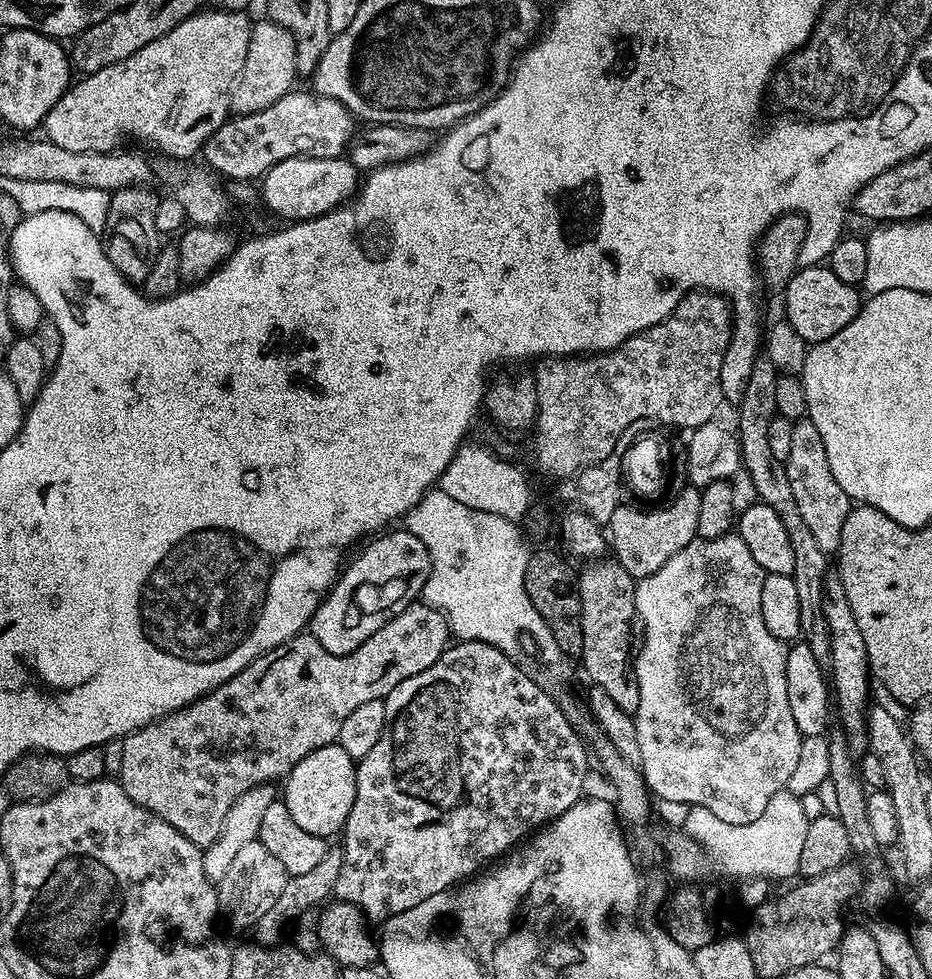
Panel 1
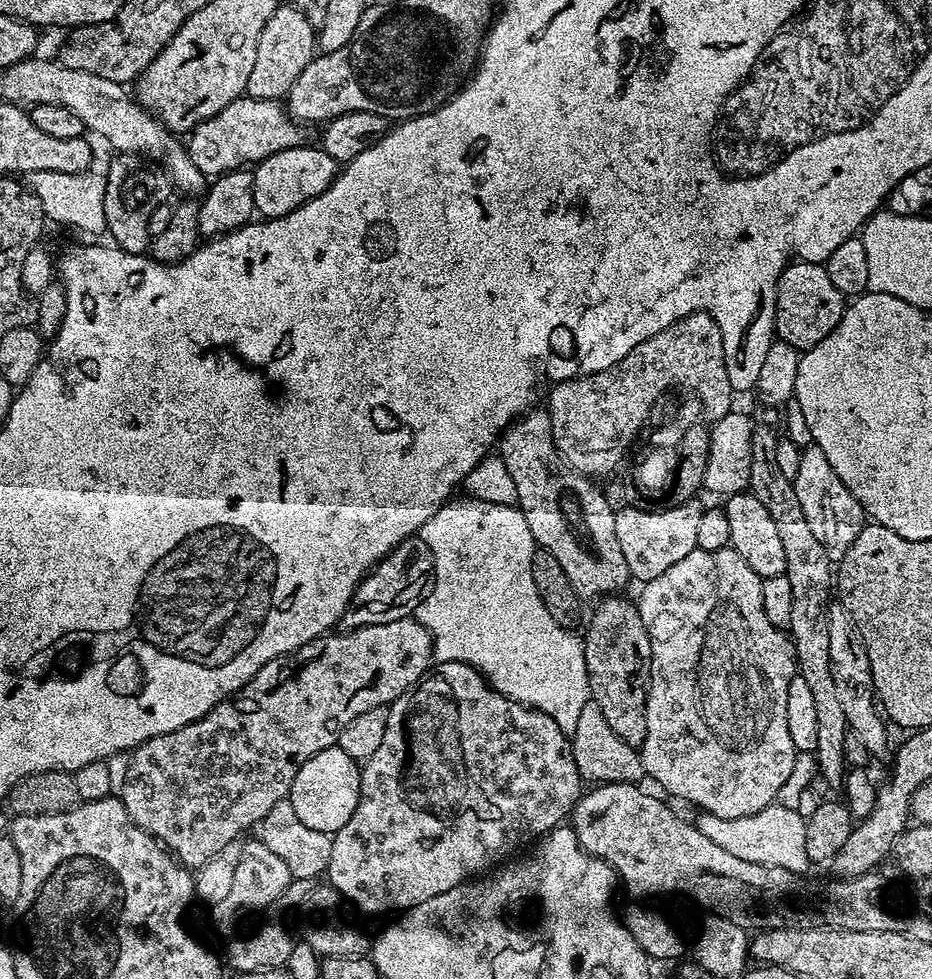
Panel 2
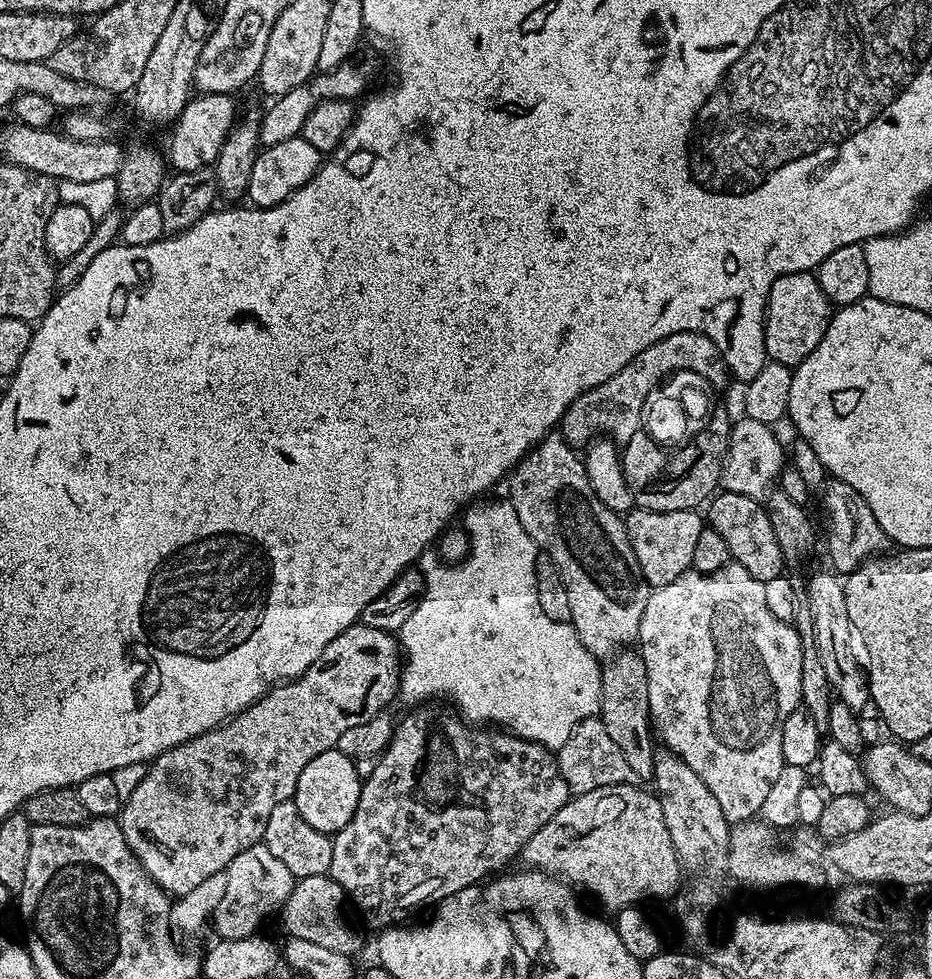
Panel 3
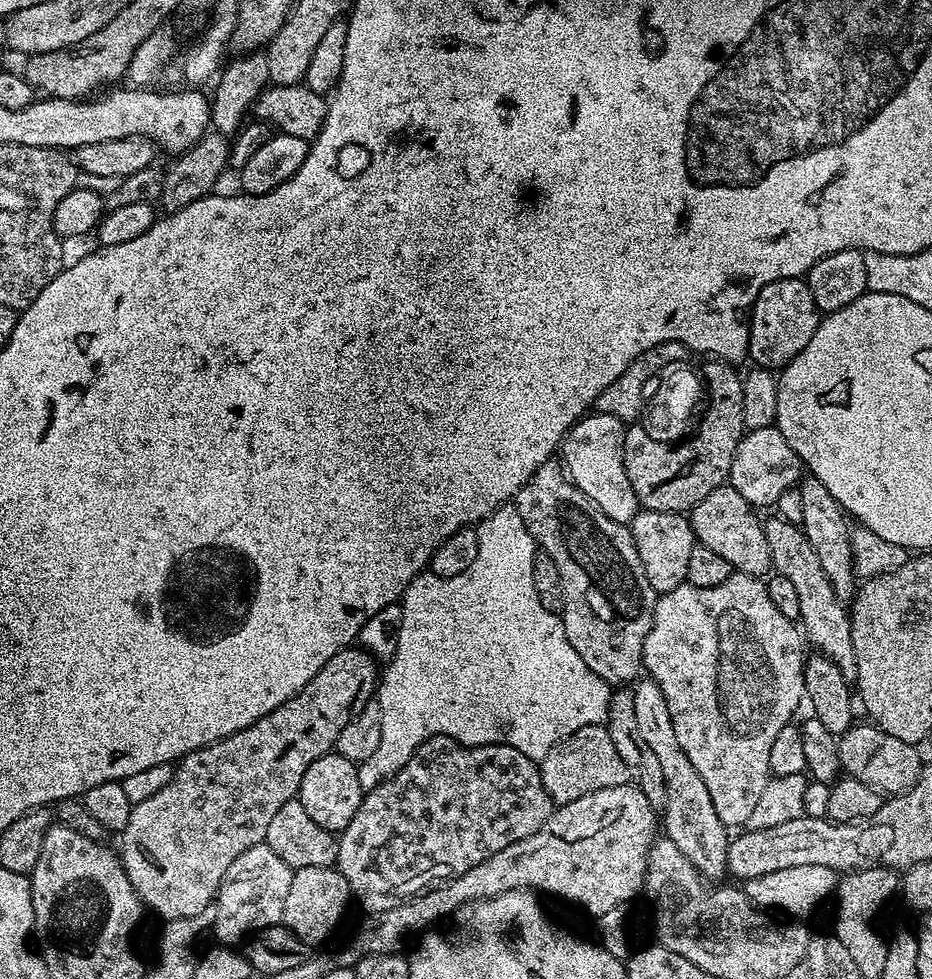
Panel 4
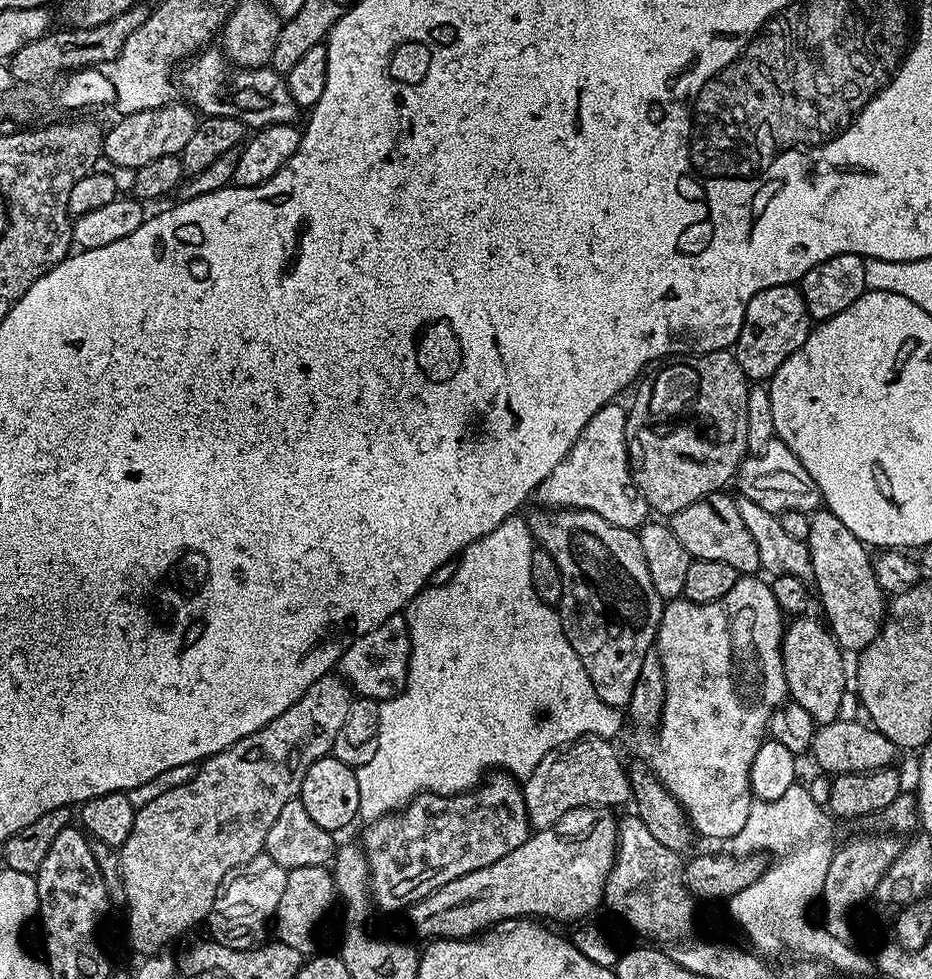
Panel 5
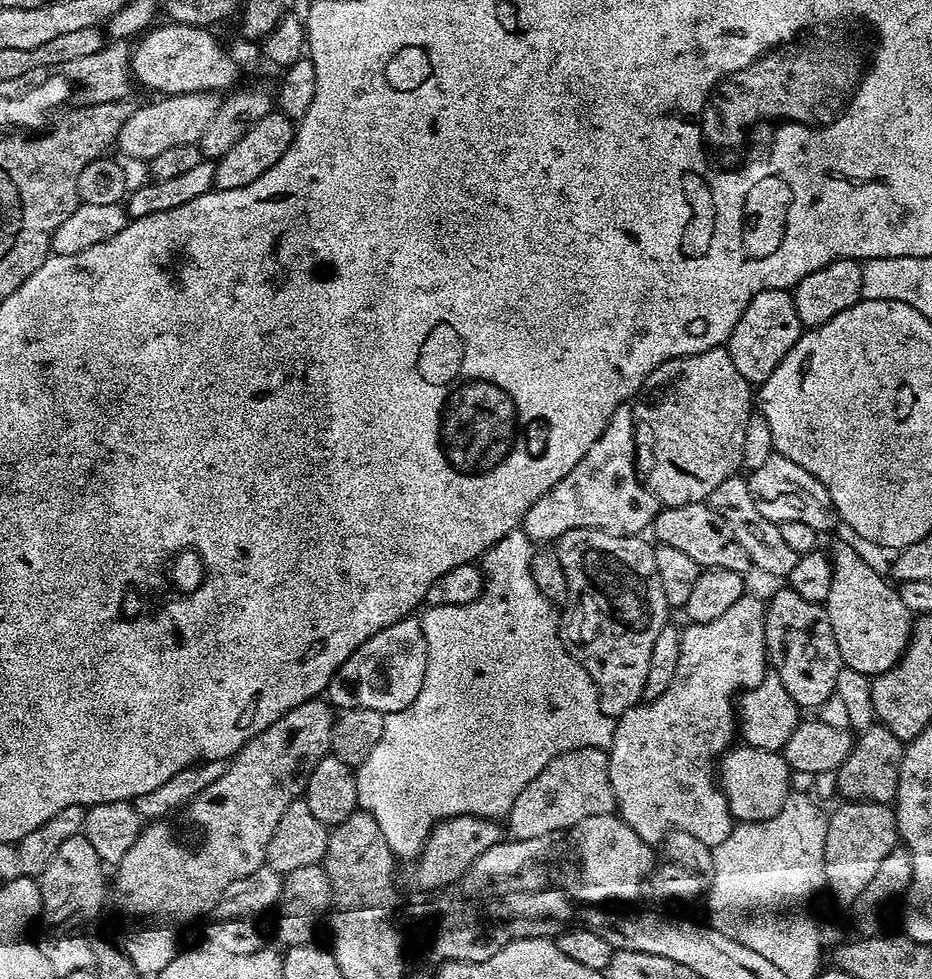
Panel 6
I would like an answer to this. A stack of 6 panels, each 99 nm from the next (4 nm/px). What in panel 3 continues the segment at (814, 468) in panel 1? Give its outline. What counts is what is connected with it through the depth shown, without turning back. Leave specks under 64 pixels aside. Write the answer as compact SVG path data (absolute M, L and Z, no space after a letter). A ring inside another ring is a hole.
M835 478L829 479L819 493L820 504L824 507L824 532L828 535L828 560L837 573L847 574L863 564L865 560L887 553L890 548L888 536L878 526L878 518L874 518L874 510L846 482Z

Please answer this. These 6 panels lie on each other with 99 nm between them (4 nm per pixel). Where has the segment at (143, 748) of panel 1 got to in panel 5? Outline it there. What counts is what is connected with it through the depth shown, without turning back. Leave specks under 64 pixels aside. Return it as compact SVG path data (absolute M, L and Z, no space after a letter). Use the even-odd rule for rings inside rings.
M329 674L318 678L318 682L314 682L314 686L310 686L310 690L306 690L306 694L302 694L302 698L298 698L298 702L294 702L294 706L290 706L290 710L278 714L278 718L274 718L266 726L262 726L262 730L234 742L234 746L209 756L197 767L194 778L190 778L190 782L186 782L182 786L174 786L174 790L169 790L168 793L161 794L159 798L154 798L154 802L149 802L146 806L136 809L130 838L126 838L126 842L118 851L122 862L122 882L126 886L128 944L137 952L137 957L147 958L157 955L161 950L167 949L164 947L175 936L182 935L187 928L192 928L195 924L200 924L203 920L207 921L211 917L214 898L218 894L218 886L222 882L222 878L226 878L226 874L230 874L230 870L234 870L234 866L242 866L242 862L250 862L250 858L264 852L266 834L270 834L270 826L274 826L274 821L278 819L278 813L282 811L282 806L286 806L286 802L299 797L302 778L306 778L306 770L310 770L310 766L314 766L314 762L318 762L318 758L331 753L334 738L338 738L338 729L342 727L342 721L346 718L346 710L350 710L353 699L353 693L339 675Z

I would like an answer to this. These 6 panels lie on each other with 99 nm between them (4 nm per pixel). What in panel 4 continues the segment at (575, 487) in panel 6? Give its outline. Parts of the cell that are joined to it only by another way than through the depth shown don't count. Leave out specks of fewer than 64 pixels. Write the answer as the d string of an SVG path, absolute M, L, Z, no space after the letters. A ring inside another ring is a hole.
M595 410L580 417L564 438L562 445L562 463L568 479L606 514L606 518L614 518L614 522L631 525L642 505L638 494L634 494L634 486L630 486L630 478L626 474L624 461L625 421L614 414L606 414Z

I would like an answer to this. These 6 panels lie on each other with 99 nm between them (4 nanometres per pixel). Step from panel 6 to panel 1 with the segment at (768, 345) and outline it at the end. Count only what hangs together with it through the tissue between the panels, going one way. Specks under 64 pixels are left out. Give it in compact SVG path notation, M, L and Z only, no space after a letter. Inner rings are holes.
M827 266L801 267L790 278L782 291L782 297L788 324L794 326L794 330L798 330L798 334L802 334L810 346L826 338L834 338L842 326L850 326L862 303L857 285L842 282L842 278L836 277Z

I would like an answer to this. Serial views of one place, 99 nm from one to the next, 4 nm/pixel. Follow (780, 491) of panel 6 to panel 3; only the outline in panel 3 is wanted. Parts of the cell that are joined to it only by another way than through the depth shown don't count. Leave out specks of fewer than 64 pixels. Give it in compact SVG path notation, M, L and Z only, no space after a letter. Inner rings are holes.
M744 416L737 419L732 425L732 433L728 438L728 449L724 455L724 465L720 471L719 487L726 492L734 494L746 494L746 498L754 498L763 501L774 485L780 479L780 472L786 467L786 448L780 445L780 440L775 436L773 429L762 422L754 422L754 418Z

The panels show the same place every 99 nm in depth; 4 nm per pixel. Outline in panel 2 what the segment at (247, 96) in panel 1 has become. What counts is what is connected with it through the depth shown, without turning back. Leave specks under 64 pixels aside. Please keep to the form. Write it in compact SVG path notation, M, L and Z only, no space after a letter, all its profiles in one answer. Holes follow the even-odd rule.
M281 3L266 18L258 42L258 54L254 58L254 67L250 69L250 82L247 95L254 99L272 99L283 101L288 95L290 86L298 79L298 74L306 70L318 48L318 32L308 13L299 12L291 3Z

